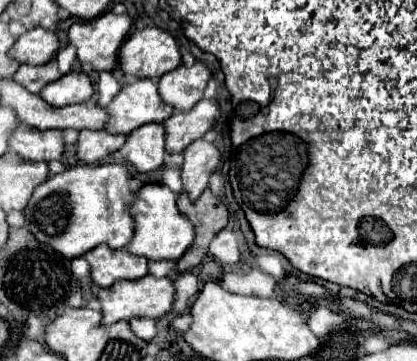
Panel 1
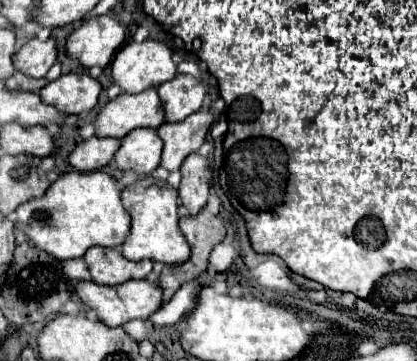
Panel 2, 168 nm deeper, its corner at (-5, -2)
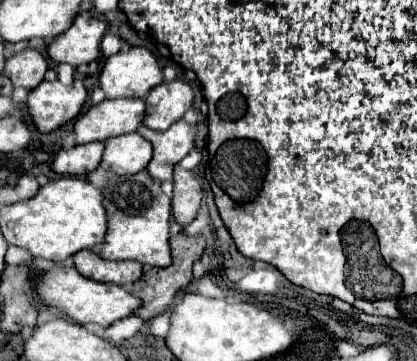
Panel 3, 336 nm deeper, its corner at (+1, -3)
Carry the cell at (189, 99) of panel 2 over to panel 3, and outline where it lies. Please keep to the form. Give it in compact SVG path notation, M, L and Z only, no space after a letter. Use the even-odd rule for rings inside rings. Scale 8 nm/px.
M183 80L161 82L145 98L143 124L151 130L167 130L173 122L181 120L193 104L193 90Z

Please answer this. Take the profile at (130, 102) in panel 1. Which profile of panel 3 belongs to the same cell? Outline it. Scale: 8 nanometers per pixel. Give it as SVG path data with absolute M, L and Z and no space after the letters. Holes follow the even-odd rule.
M117 98L103 100L97 106L91 106L83 116L79 116L73 124L75 144L87 142L105 142L111 136L119 136L125 132L137 132L145 110L143 100L135 98Z

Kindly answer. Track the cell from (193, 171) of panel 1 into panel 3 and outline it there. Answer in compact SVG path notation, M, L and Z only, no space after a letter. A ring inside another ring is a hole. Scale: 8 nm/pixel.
M179 164L175 166L173 182L175 182L173 218L175 218L177 224L187 226L197 216L197 210L201 206L201 198L203 198L201 186L193 178L193 174L189 170L185 170L185 168L181 168Z

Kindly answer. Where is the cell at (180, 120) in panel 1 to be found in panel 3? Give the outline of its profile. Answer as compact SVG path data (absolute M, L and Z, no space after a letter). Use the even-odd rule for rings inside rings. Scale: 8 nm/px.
M179 120L165 132L139 126L137 134L141 134L153 144L153 158L147 164L147 172L159 182L171 180L173 166L181 162L193 148L193 126L185 124L183 120Z

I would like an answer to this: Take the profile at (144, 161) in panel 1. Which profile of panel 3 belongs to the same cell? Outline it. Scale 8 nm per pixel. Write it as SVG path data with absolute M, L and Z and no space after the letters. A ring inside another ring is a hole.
M137 132L121 134L105 140L105 152L101 166L115 174L137 174L145 170L153 154L151 144Z

